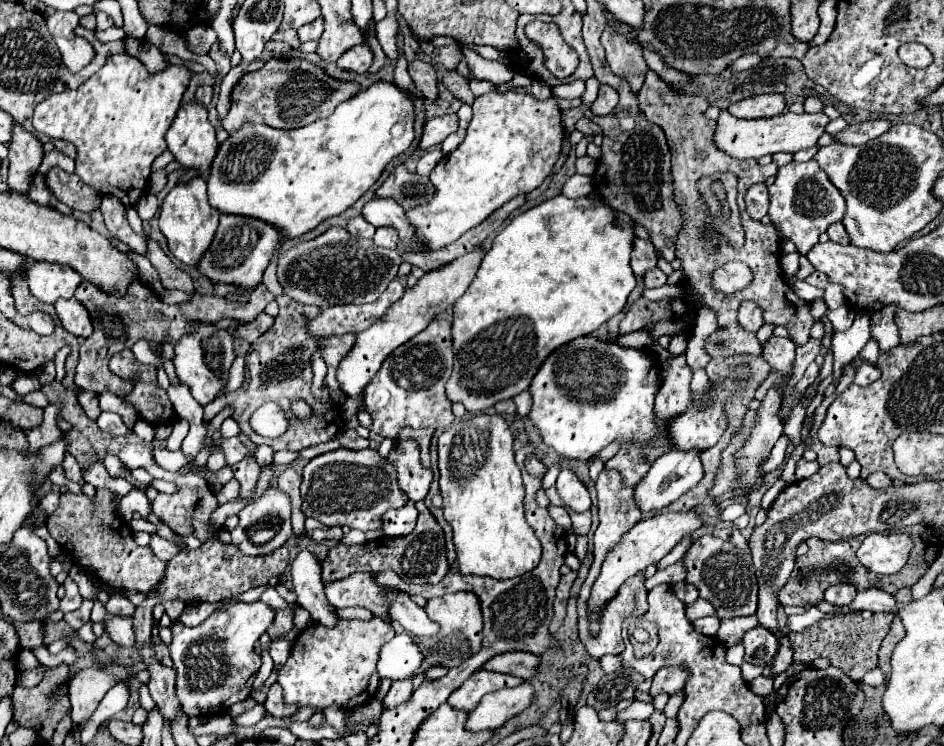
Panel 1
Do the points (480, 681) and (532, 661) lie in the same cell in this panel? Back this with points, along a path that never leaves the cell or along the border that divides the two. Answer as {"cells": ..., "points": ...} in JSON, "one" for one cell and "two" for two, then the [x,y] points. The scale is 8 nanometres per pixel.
{"cells":"two","points":[[481,669],[489,670],[490,672],[499,672],[500,674],[509,674],[510,676],[520,677],[523,680]]}

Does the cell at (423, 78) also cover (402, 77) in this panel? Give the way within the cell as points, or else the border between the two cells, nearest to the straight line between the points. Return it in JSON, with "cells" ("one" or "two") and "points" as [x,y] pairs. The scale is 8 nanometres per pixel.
{"cells":"two","points":[[409,64],[407,71],[410,73],[416,88],[425,98]]}

